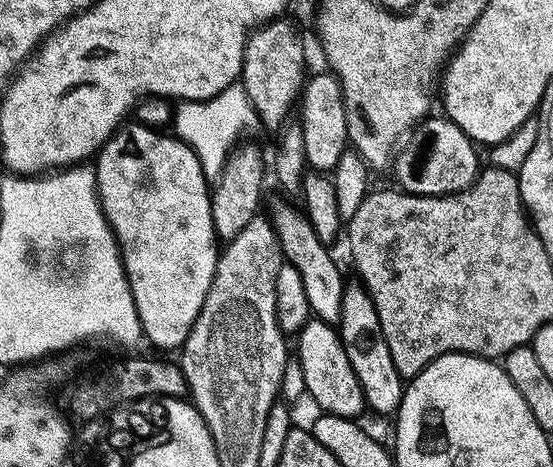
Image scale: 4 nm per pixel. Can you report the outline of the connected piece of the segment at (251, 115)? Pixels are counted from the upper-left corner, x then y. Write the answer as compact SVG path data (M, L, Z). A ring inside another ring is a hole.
M241 84L233 85L231 89L224 91L219 97L213 97L210 101L191 101L179 104L172 122L173 128L178 128L176 130L178 140L183 141L188 147L192 147L192 151L204 167L207 178L210 179L218 179L222 176L230 153L245 138L242 136L253 125L258 124L258 112L252 107Z

